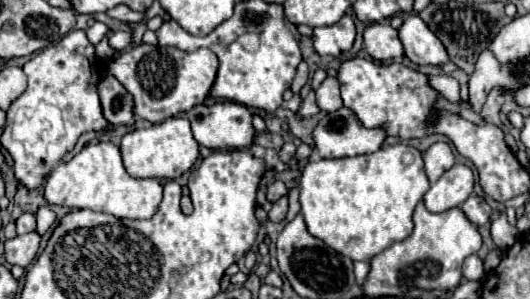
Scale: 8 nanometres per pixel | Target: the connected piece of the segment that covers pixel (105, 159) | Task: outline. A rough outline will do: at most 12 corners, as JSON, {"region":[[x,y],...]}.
{"region":[[110,141],[54,167],[50,205],[150,219],[158,179],[130,177]]}

